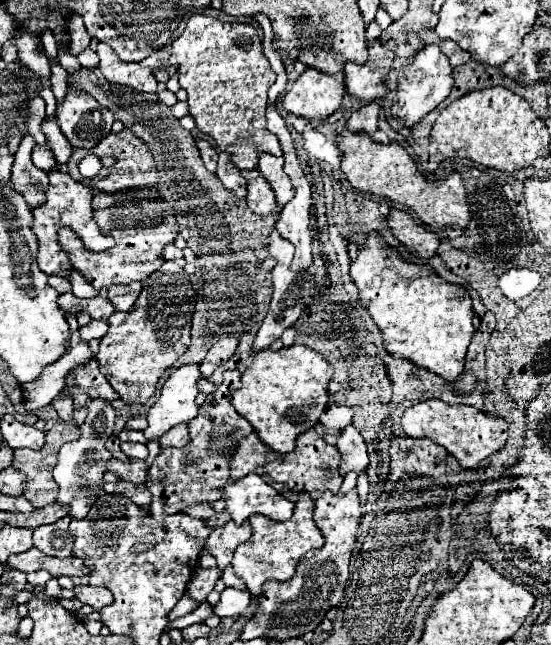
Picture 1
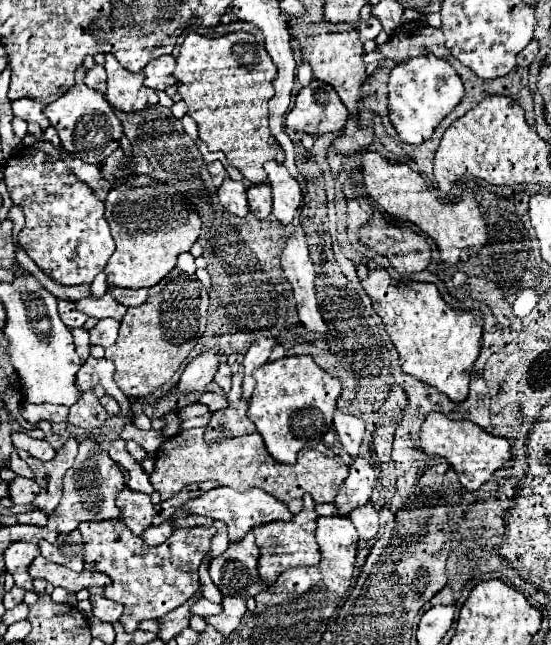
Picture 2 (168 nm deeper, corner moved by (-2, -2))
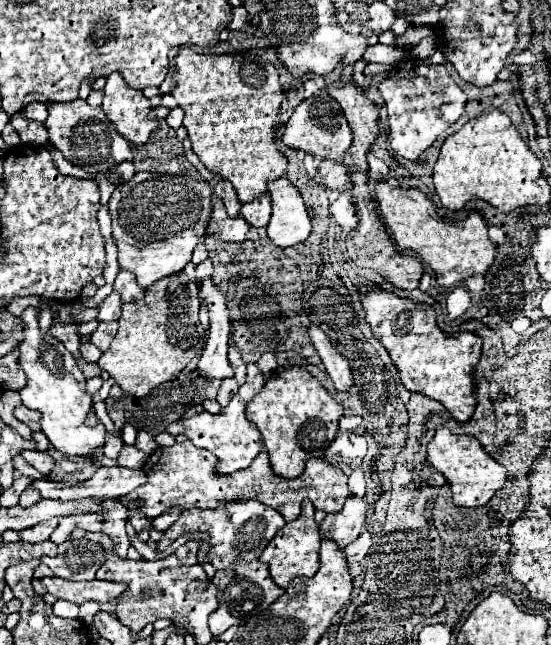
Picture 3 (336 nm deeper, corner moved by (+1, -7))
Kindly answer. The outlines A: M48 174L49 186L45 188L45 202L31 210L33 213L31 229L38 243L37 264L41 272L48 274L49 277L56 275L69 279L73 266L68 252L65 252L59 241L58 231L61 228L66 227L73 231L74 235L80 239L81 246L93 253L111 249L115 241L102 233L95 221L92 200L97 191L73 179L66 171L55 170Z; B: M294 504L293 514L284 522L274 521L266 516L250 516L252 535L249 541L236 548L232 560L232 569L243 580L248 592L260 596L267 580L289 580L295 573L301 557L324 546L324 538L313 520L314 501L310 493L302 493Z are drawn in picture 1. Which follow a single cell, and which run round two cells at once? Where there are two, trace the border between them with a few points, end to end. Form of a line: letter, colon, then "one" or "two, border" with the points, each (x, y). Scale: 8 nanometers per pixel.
A: one
B: one

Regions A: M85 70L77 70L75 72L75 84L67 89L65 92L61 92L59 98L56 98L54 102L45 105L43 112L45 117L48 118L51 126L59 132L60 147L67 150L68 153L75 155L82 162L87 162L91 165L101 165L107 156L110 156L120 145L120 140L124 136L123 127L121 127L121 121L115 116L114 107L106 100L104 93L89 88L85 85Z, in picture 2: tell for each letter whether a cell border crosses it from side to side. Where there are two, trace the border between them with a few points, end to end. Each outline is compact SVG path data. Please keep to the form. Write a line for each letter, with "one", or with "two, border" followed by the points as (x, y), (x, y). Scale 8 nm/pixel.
A: one

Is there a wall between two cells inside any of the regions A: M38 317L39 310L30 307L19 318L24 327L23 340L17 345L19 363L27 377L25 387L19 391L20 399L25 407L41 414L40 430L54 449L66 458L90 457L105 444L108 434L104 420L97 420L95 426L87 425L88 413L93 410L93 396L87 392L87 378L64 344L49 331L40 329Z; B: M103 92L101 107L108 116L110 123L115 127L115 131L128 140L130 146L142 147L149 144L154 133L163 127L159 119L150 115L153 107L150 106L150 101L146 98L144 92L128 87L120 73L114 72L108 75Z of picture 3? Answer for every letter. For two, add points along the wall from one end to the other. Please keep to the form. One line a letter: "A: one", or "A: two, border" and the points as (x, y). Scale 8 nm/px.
A: one
B: one

